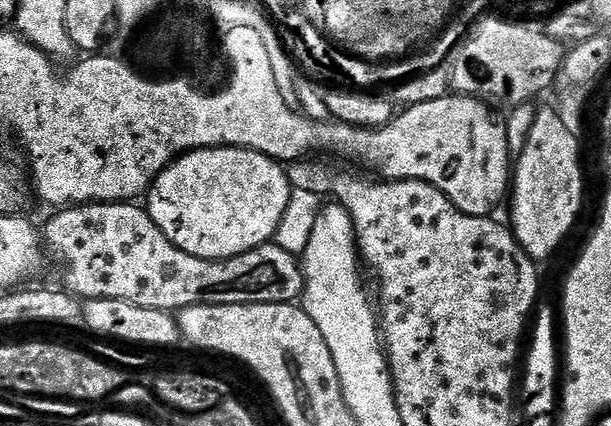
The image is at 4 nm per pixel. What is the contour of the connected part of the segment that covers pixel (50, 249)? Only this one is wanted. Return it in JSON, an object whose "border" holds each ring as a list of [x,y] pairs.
{"border":[[[93,202],[90,204],[73,204],[71,206],[61,207],[48,221],[45,222],[44,228],[42,224],[42,240],[46,245],[46,252],[49,257],[52,256],[60,263],[60,280],[65,289],[71,292],[73,296],[81,301],[101,300],[102,298],[110,298],[111,300],[121,300],[122,302],[130,302],[134,306],[142,306],[146,310],[162,310],[169,314],[179,313],[182,308],[190,306],[202,306],[203,304],[290,304],[299,301],[304,295],[304,269],[301,261],[296,260],[284,248],[279,248],[276,242],[269,242],[258,246],[254,250],[250,250],[246,254],[238,254],[229,260],[207,260],[206,258],[198,258],[194,254],[186,254],[178,246],[174,246],[174,242],[170,242],[170,238],[166,238],[162,234],[162,230],[158,230],[158,226],[149,218],[147,211],[143,207],[139,208],[136,202],[117,202],[114,204],[102,204]]]}

